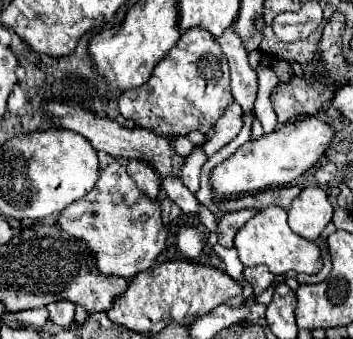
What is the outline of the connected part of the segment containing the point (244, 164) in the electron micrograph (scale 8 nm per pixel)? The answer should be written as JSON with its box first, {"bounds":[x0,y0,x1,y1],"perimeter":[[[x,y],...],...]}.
{"bounds":[210,116,334,198],"perimeter":[[[312,116],[296,124],[284,124],[280,130],[264,134],[258,140],[248,140],[232,156],[214,166],[214,170],[210,172],[212,190],[222,198],[232,198],[286,186],[320,160],[320,156],[332,142],[332,136],[334,136],[332,126]]]}

